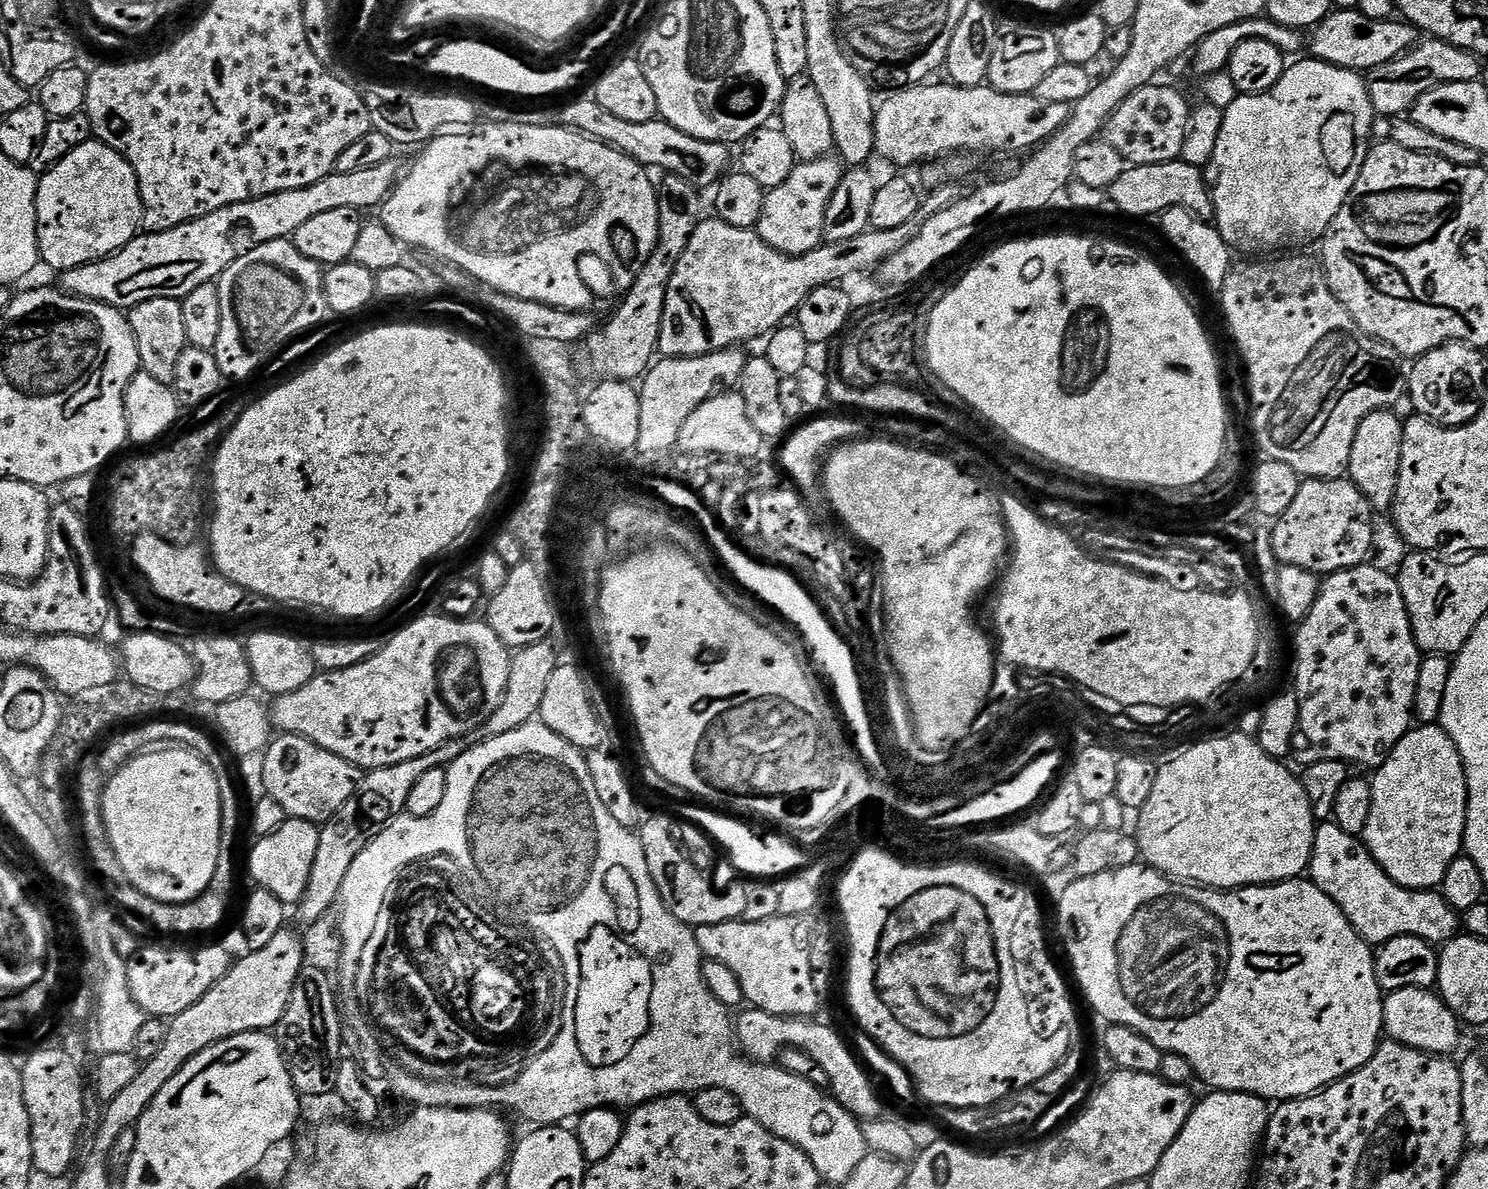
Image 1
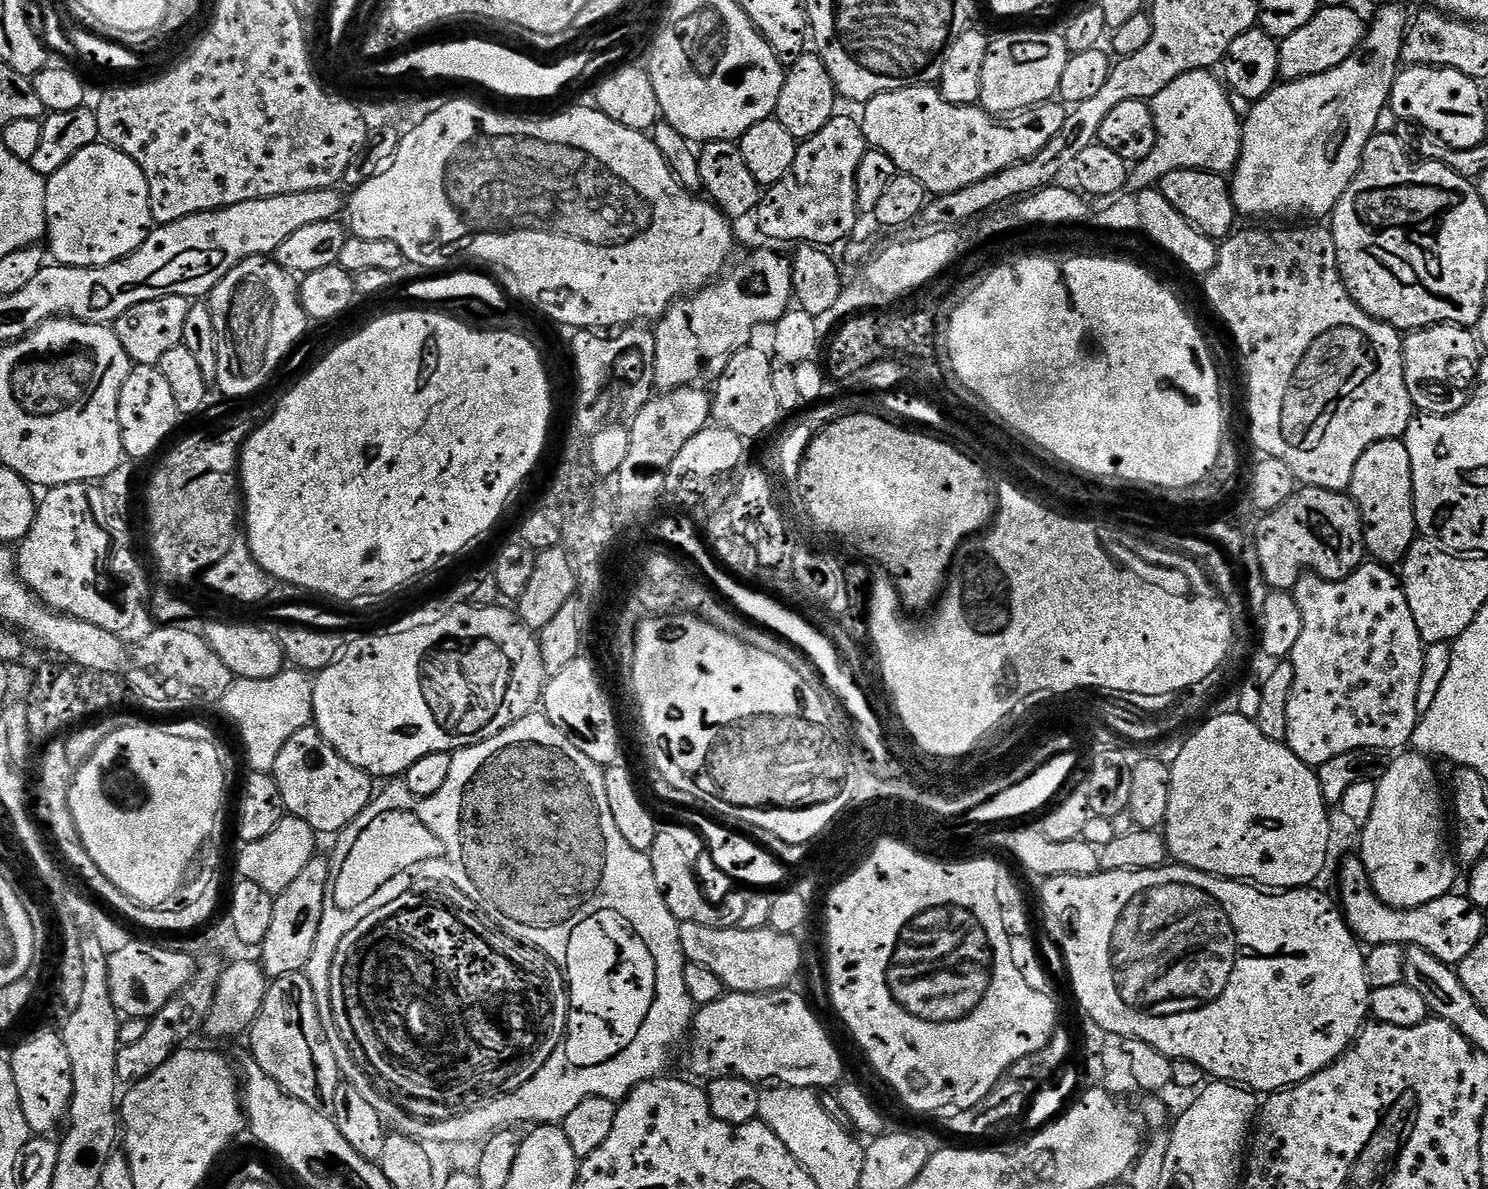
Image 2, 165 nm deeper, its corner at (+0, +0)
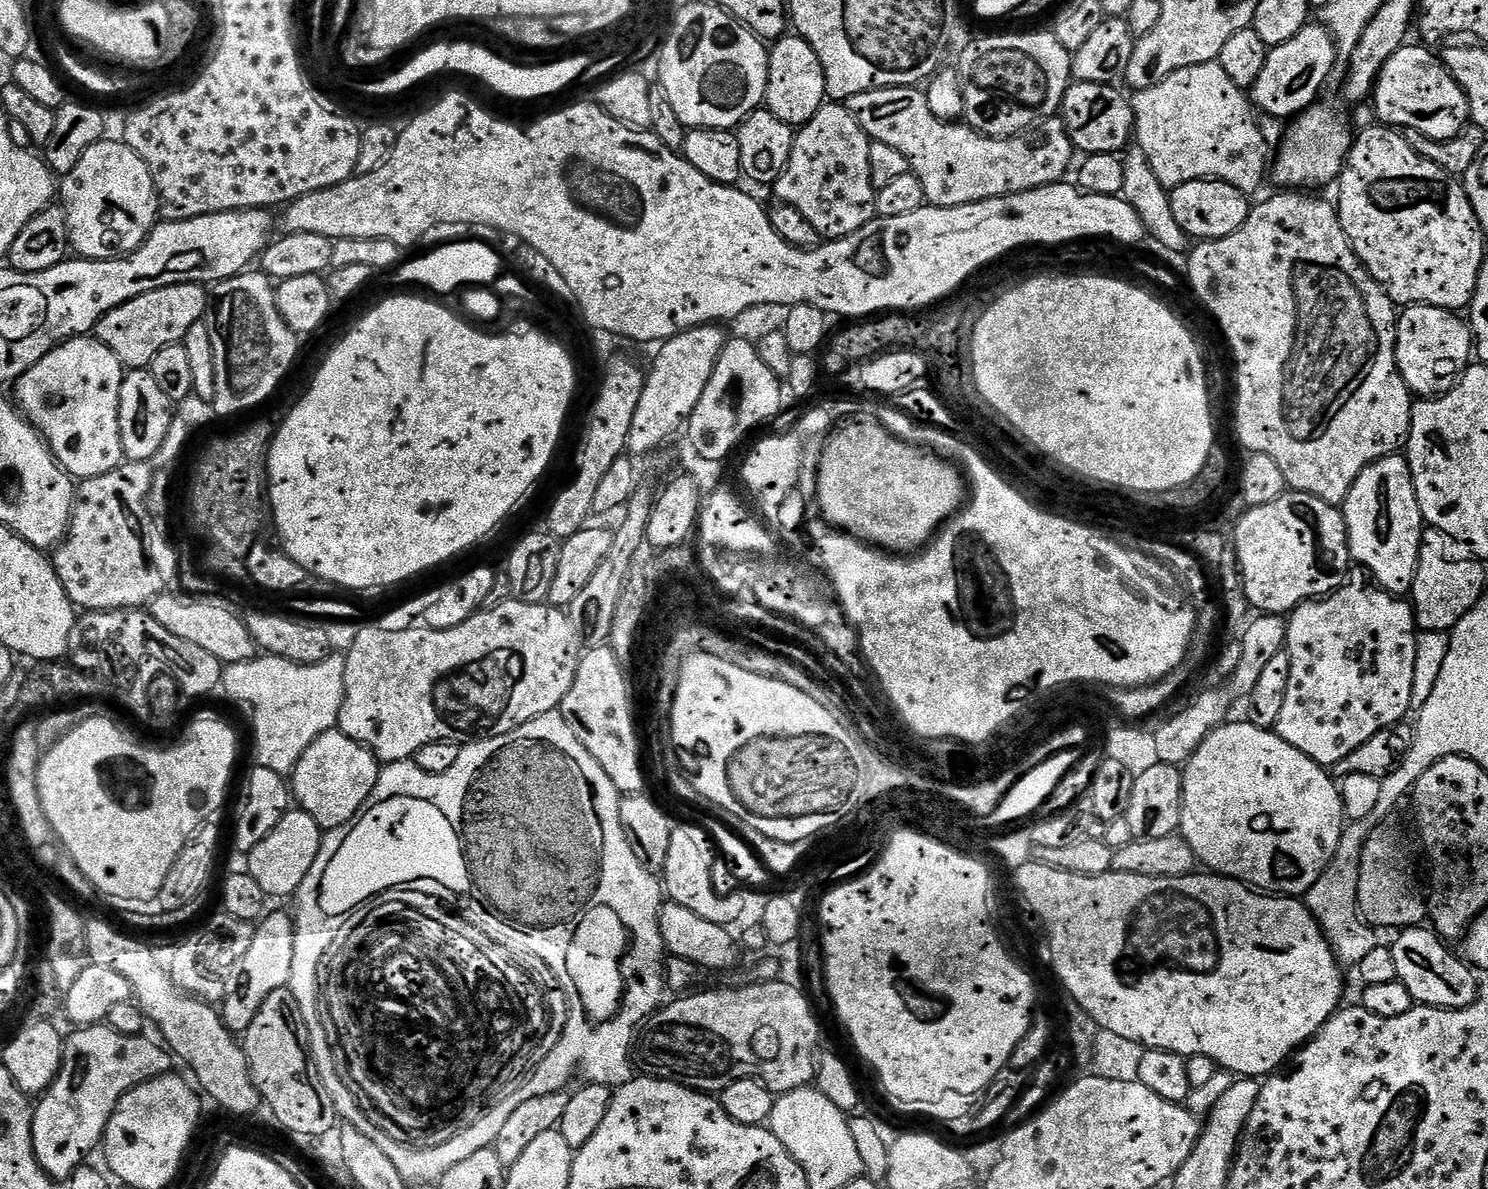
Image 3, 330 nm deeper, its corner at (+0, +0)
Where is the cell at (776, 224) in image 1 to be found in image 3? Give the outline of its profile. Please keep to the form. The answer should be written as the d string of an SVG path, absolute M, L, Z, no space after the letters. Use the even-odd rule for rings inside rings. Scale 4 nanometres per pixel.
M826 102L793 135L790 162L774 185L775 199L794 206L825 241L853 236L876 216L878 190L870 178L871 145L851 107Z

